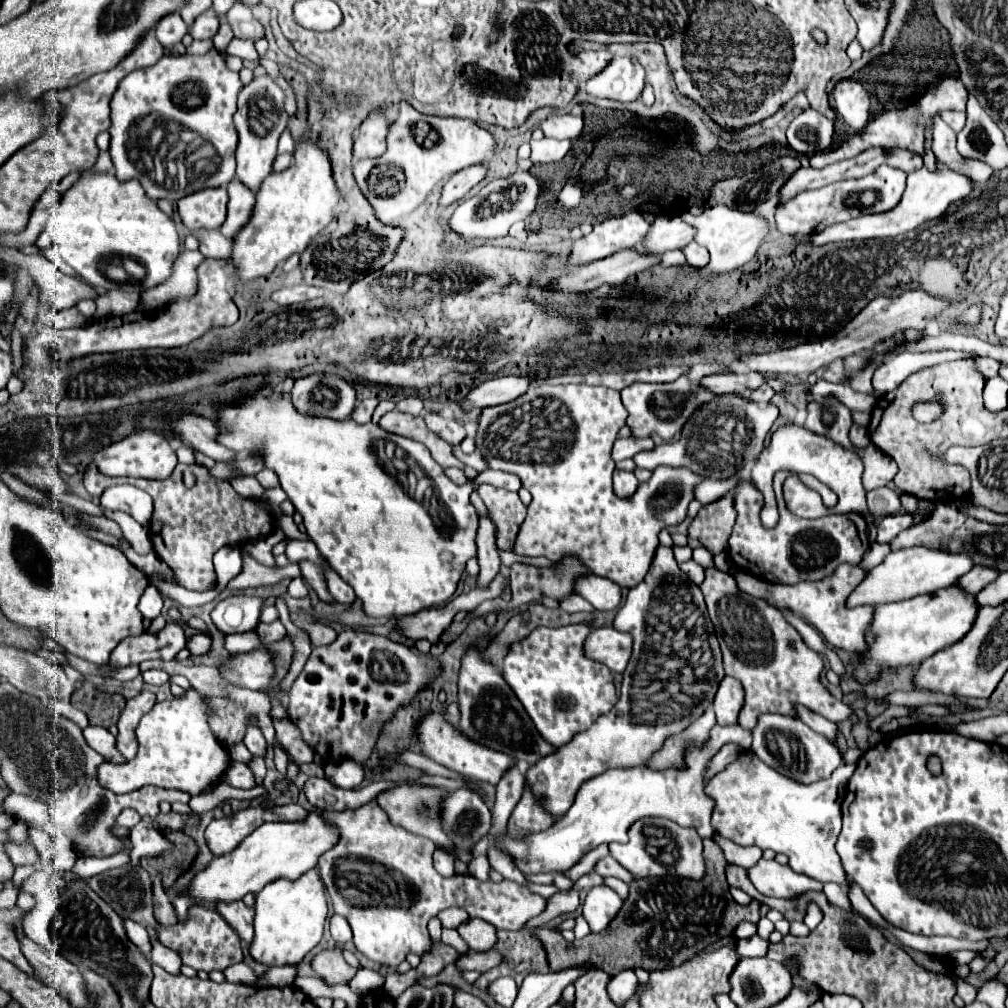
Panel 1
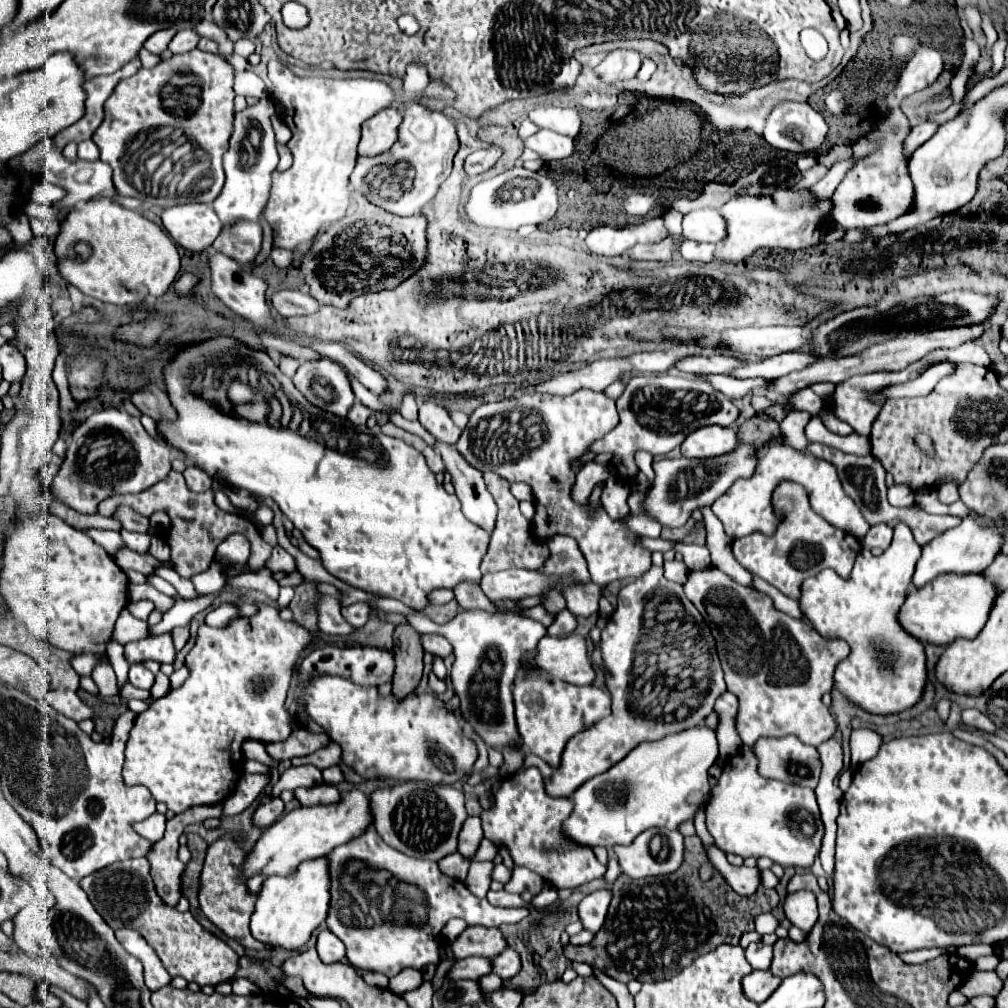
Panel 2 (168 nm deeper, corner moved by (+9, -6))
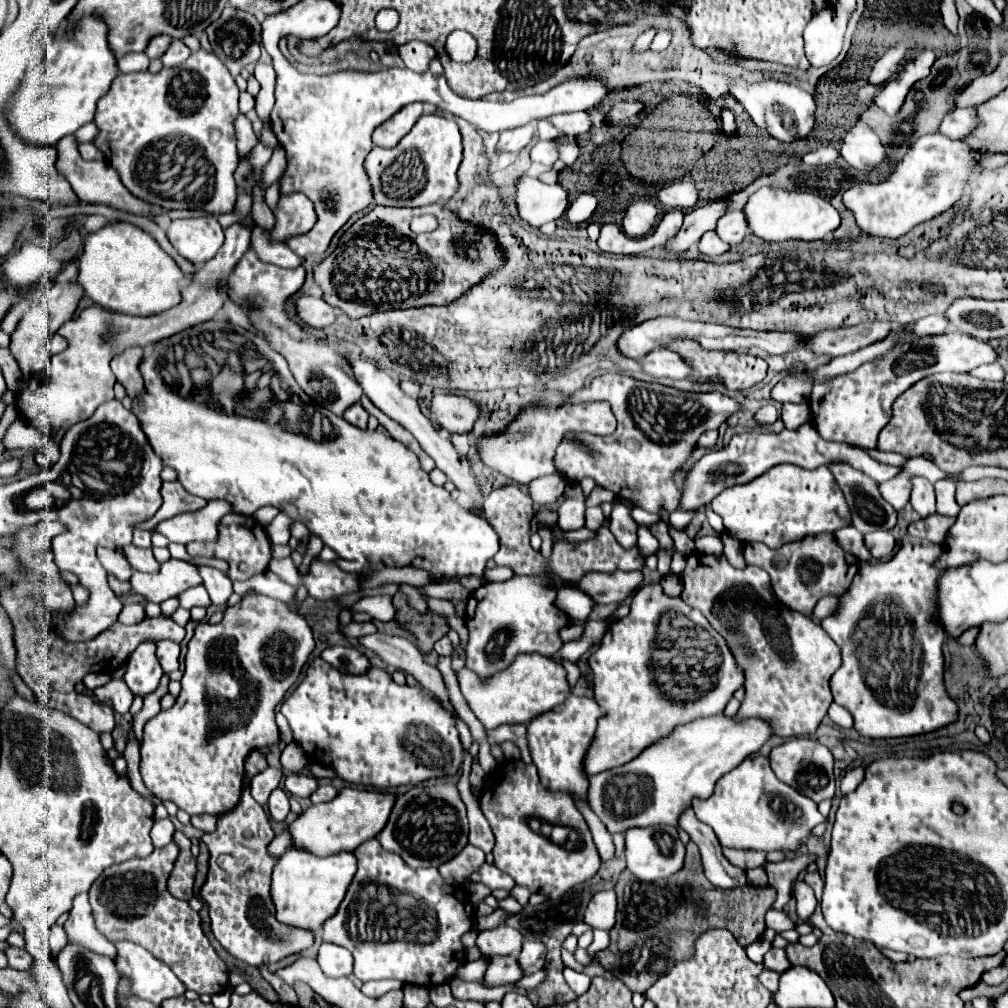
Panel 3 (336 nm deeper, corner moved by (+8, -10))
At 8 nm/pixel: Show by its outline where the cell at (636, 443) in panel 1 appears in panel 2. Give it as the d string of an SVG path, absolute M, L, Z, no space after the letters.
M590 460L584 464L584 468L580 470L580 474L576 476L576 484L574 484L574 492L576 492L576 500L586 500L594 488L596 482L606 480L612 474L612 466L610 464L600 464L596 460Z

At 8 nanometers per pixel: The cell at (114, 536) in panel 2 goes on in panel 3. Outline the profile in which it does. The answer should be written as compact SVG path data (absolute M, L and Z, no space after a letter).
M129 544L129 548L123 548L123 554L129 560L129 564L133 566L133 570L147 572L147 574L157 574L161 570L161 564L155 560L151 550L143 550L143 548Z

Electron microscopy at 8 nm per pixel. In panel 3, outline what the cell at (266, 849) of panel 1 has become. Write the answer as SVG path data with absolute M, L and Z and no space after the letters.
M343 788L337 794L337 798L325 804L311 806L289 826L293 836L293 846L309 848L309 852L317 852L319 856L355 850L359 844L363 844L369 838L375 838L385 828L395 800L397 800L397 794L393 792Z

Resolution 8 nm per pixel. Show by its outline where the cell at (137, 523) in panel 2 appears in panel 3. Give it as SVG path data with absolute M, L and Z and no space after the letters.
M135 530L133 544L137 548L151 548L151 532L149 530Z

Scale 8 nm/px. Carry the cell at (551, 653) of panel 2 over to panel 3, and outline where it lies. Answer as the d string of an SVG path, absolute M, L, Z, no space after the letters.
M521 654L509 668L487 678L481 678L469 668L461 668L457 680L461 694L485 730L493 730L501 724L529 724L529 720L559 706L569 694L565 668L541 654Z

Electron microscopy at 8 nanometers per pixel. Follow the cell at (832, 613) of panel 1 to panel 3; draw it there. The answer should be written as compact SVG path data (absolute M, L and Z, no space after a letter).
M905 536L903 544L899 548L899 552L889 560L889 562L879 562L879 564L863 564L861 572L853 578L853 584L849 588L849 592L845 592L845 596L841 596L841 604L837 614L825 618L821 622L821 626L827 630L827 634L835 640L835 644L841 650L841 668L833 674L831 678L831 692L833 698L839 706L847 708L853 718L855 718L855 730L865 736L865 738L905 738L905 736L919 736L919 734L929 734L935 730L941 730L953 722L957 722L957 702L953 698L949 698L947 690L945 690L945 682L943 682L943 642L945 642L945 628L943 624L937 620L937 590L939 590L939 576L941 570L935 566L935 562L939 560L937 556L941 556L945 550L945 546L941 544L933 544L929 540L921 540L921 538L913 538L913 536Z

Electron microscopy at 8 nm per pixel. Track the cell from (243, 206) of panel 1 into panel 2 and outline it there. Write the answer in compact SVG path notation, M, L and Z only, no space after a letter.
M238 220L228 228L224 226L220 236L214 240L210 248L230 256L236 262L248 264L256 258L260 244L262 244L262 226L258 222Z

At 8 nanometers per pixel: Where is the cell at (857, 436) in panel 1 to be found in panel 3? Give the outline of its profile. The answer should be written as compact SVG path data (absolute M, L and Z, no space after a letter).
M865 450L868 454L875 458L877 461L883 464L889 464L892 466L901 466L903 465L910 457L898 454L895 452L881 452L879 450Z

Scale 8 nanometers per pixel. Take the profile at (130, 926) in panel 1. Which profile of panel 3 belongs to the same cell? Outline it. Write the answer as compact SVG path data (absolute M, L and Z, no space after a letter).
M117 942L115 944L117 948L117 958L115 958L115 966L117 966L117 972L127 976L129 982L131 982L131 994L141 998L141 1000L147 1000L151 1004L157 1004L161 1006L163 1000L167 998L175 998L175 996L183 996L185 994L185 984L173 974L173 970L161 962L159 958L155 958L151 952L147 952L143 946L137 946L133 942Z

